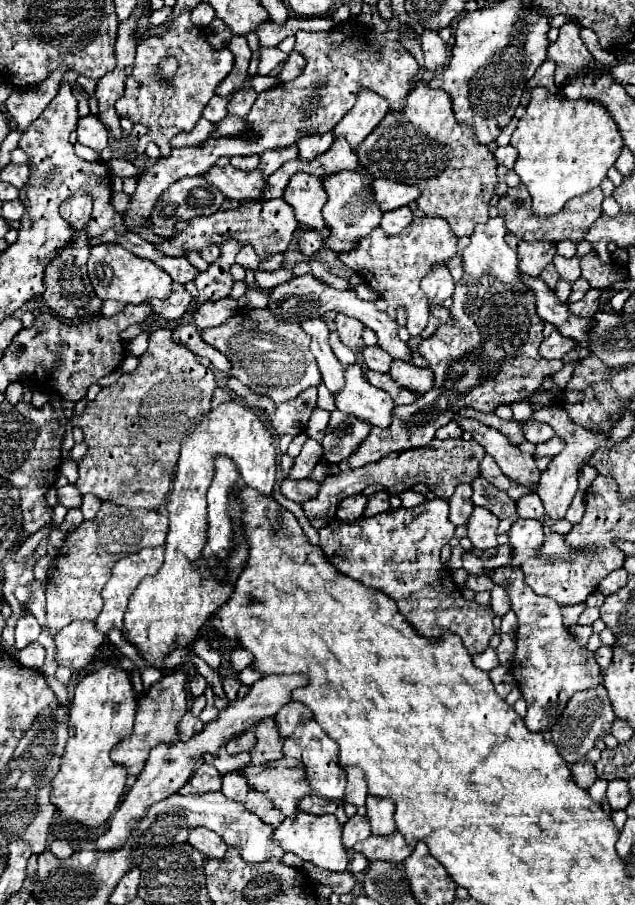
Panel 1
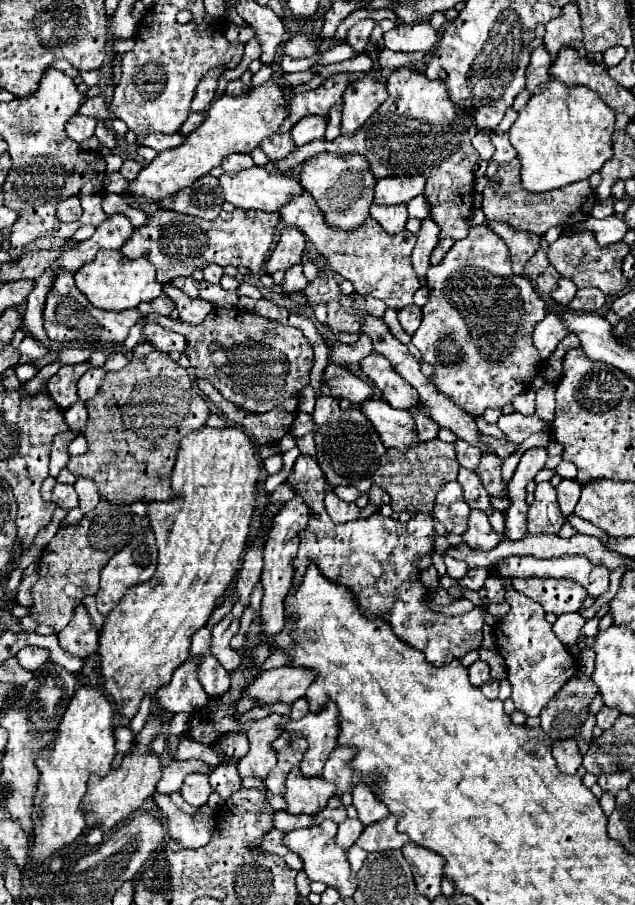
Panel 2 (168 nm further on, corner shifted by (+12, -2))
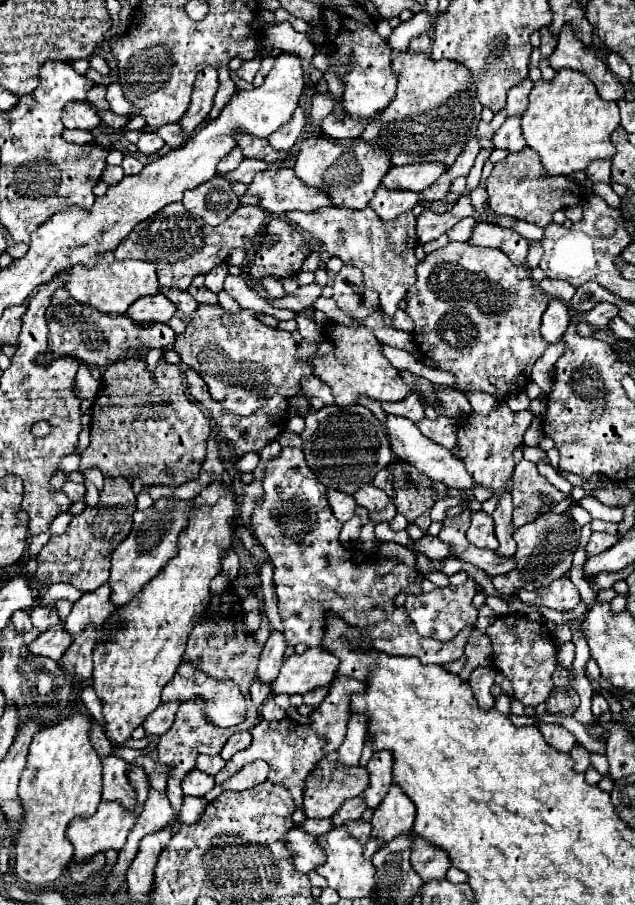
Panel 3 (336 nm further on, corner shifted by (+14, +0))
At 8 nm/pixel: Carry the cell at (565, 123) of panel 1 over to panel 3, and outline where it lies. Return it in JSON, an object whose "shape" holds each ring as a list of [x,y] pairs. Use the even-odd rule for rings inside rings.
{"shape":[[[559,70],[553,82],[535,82],[529,94],[529,106],[521,116],[523,136],[527,146],[541,156],[547,176],[569,176],[587,170],[593,160],[613,158],[617,148],[611,142],[611,132],[619,126],[617,102],[599,98],[593,82],[575,70]]]}

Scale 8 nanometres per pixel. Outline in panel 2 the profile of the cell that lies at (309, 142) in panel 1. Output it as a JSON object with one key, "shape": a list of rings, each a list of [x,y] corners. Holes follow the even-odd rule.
{"shape":[[[305,116],[305,120],[299,120],[299,124],[291,128],[295,146],[303,146],[315,138],[323,138],[325,128],[327,128],[327,120],[323,116]]]}

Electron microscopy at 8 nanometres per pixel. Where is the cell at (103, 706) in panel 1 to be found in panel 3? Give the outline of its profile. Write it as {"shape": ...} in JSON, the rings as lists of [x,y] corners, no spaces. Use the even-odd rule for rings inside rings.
{"shape":[[[71,712],[33,736],[27,766],[19,780],[25,822],[15,840],[15,872],[25,882],[45,884],[59,878],[61,870],[73,858],[73,846],[65,836],[71,818],[93,814],[101,802],[101,760],[97,758],[89,732],[91,716]]]}

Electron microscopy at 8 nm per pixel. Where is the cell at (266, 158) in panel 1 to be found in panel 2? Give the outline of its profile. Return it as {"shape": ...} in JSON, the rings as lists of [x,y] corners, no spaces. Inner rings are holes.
{"shape":[[[287,132],[287,134],[275,134],[275,136],[267,138],[267,140],[263,140],[261,148],[269,156],[269,160],[275,162],[275,160],[283,160],[285,156],[289,156],[291,150],[295,148],[295,144],[291,140],[291,134]]]}

